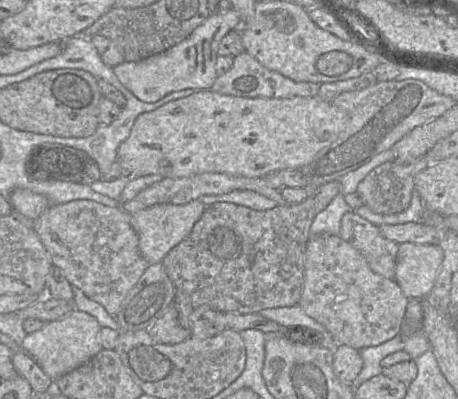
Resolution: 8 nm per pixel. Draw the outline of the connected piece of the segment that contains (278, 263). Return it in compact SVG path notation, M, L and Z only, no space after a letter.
M332 181L309 190L309 196L300 203L276 205L264 211L231 202L206 206L191 233L162 260L164 270L175 287L176 296L178 293L187 295L194 308L207 305L220 312L235 314L297 305L304 283L305 252L310 239L310 227L317 214L338 194L341 194L340 183Z

